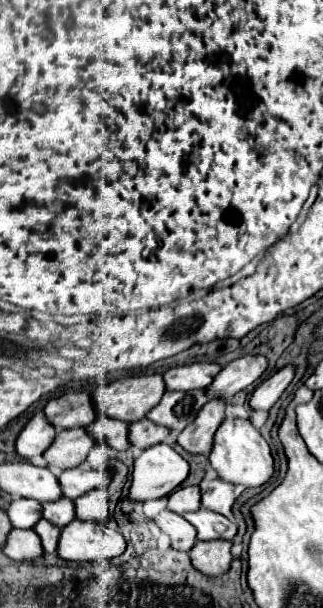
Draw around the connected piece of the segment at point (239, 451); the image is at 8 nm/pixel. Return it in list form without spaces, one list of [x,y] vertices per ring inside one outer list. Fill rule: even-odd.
[[[226,419],[224,425],[220,425],[214,437],[210,465],[222,481],[232,483],[232,485],[242,485],[244,489],[262,487],[274,475],[274,457],[272,457],[270,445],[258,433],[258,429],[250,421],[244,421],[244,419]]]

